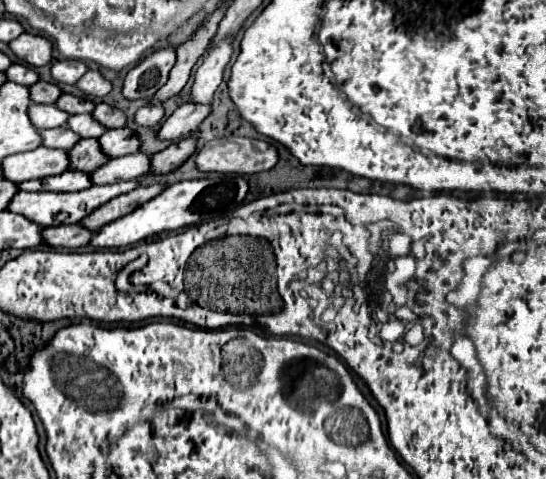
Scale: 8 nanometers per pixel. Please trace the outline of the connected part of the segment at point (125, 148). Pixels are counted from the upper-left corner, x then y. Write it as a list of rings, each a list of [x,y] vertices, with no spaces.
[[[121,127],[121,129],[109,129],[97,141],[101,143],[101,151],[109,159],[139,151],[139,141],[133,135],[129,135],[129,129],[125,129],[125,127]]]

